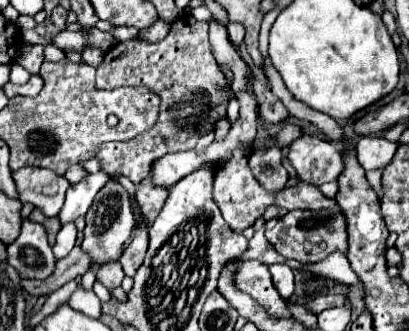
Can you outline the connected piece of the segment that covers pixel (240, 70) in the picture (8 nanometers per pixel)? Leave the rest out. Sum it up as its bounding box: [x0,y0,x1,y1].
[209,21,247,91]

